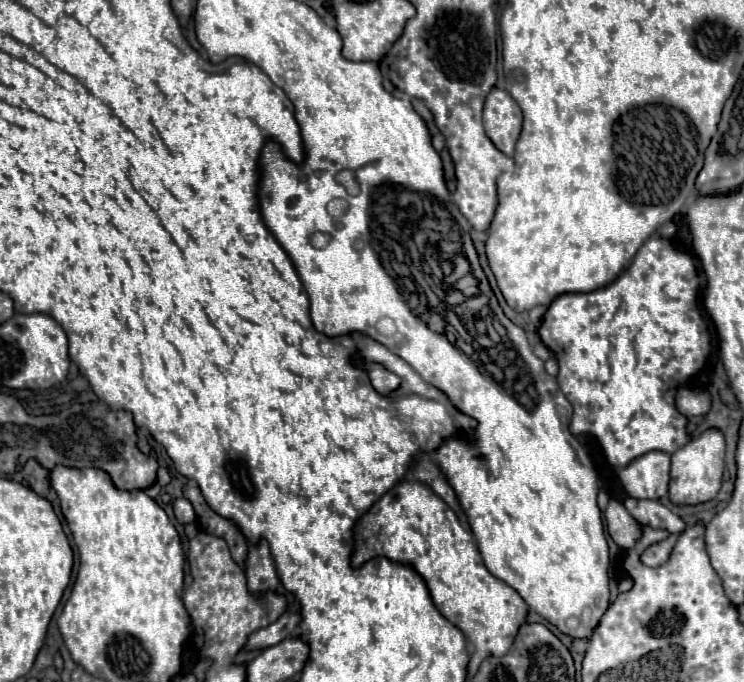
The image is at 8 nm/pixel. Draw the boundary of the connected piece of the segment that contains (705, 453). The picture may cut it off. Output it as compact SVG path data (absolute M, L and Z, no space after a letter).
M710 429L698 439L686 443L672 455L672 475L668 497L674 505L698 505L716 497L724 475L724 437L720 431Z

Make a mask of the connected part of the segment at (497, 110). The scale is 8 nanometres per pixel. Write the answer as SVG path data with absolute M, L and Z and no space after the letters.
M494 87L484 103L484 129L490 141L508 157L514 155L514 145L522 129L522 111L518 103L504 91Z

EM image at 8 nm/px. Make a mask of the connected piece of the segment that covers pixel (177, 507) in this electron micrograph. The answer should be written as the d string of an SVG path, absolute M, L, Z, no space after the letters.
M184 497L174 501L174 515L176 515L176 521L182 523L182 525L188 525L188 523L192 523L196 519L190 501L186 501Z

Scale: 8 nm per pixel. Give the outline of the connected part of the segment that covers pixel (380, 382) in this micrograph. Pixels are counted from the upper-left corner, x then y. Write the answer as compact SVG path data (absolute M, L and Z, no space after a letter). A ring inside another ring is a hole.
M364 365L368 369L368 375L372 379L372 385L378 393L390 393L392 389L396 389L400 385L400 379L386 371L382 365Z

